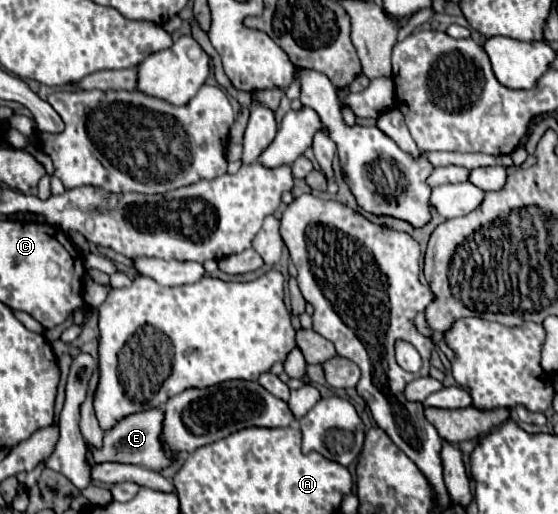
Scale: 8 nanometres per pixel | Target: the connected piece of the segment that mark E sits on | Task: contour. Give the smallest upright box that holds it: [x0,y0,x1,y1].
[91,409,171,471]

